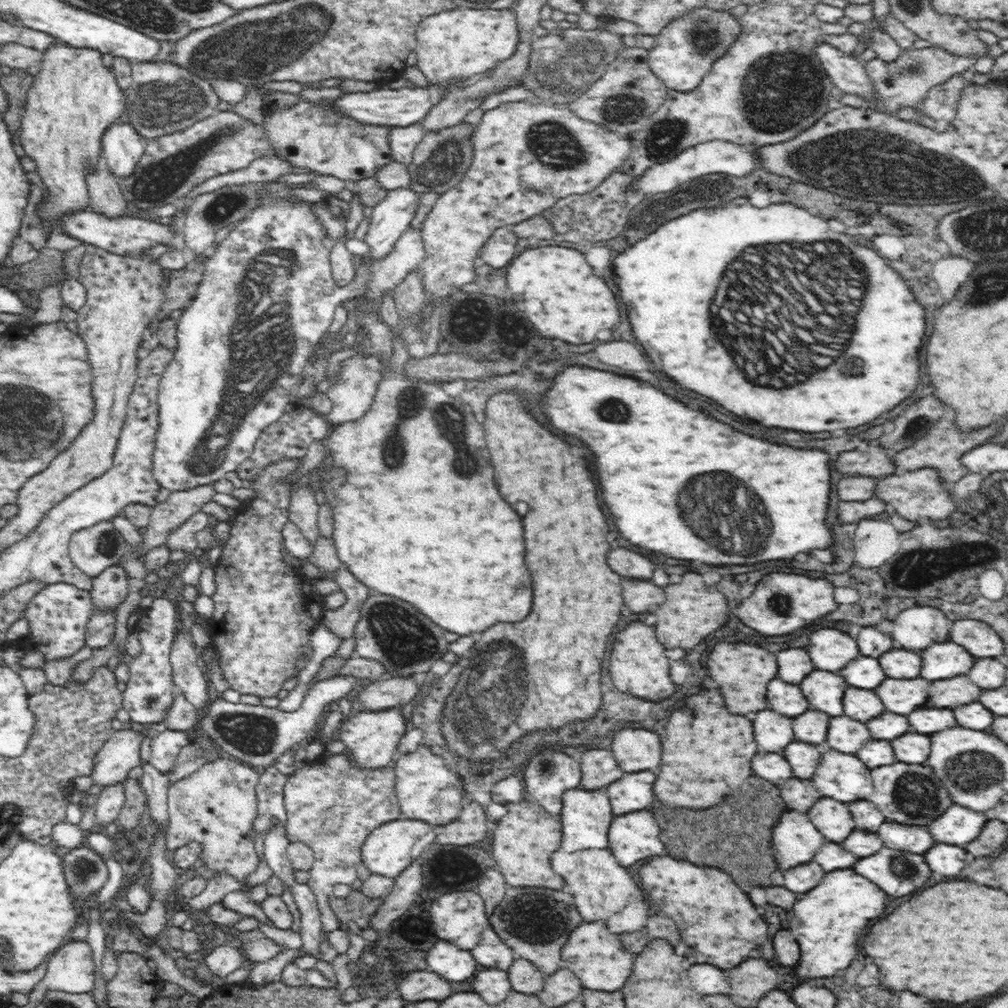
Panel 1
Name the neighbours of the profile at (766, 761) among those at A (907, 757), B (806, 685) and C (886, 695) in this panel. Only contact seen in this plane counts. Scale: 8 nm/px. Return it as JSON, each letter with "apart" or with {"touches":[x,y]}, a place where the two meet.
{"A":"apart","B":"apart","C":"apart"}

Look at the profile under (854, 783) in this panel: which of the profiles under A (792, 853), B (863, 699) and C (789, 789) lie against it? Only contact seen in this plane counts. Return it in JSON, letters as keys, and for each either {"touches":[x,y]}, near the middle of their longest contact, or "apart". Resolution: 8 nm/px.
{"A":"apart","B":"apart","C":{"touches":[815,787]}}

